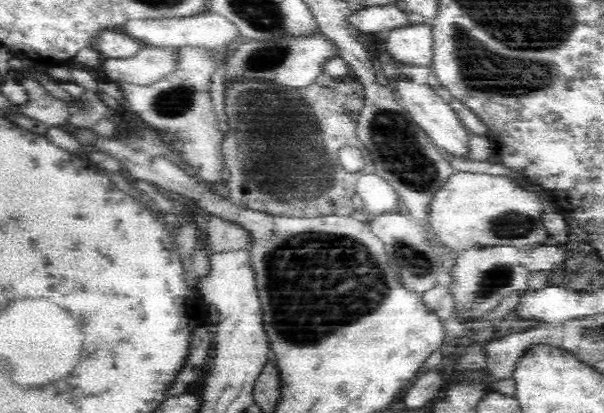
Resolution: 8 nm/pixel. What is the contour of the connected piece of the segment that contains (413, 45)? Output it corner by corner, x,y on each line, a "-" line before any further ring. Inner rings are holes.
414,24
388,32
386,52
402,65
433,66
433,26

